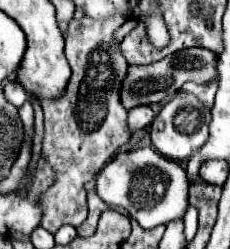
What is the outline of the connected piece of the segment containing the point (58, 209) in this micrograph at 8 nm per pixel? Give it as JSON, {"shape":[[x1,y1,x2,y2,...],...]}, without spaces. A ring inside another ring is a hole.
{"shape":[[113,16,105,22,93,18,71,20,65,54,71,64,71,80,65,96,57,100,43,100,45,112,45,138,43,154,57,172,57,182,43,194,43,220,41,226,49,232,57,232,63,224,81,226,87,218,85,184,97,176,97,172,109,162,115,150,129,142,129,132,123,126,127,110,121,104,121,84,127,76,127,60,121,54,113,34,125,22,123,16]]}

